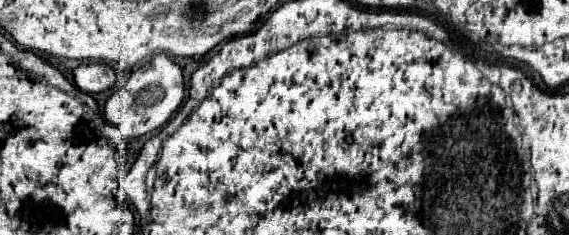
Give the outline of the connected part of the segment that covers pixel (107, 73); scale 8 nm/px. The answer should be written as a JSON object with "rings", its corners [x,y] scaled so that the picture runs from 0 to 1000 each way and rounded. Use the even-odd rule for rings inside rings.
{"rings":[[[144,272],[130,298],[130,349],[151,400],[183,391],[197,374],[197,357],[204,349],[204,315],[193,281],[183,272]]]}

